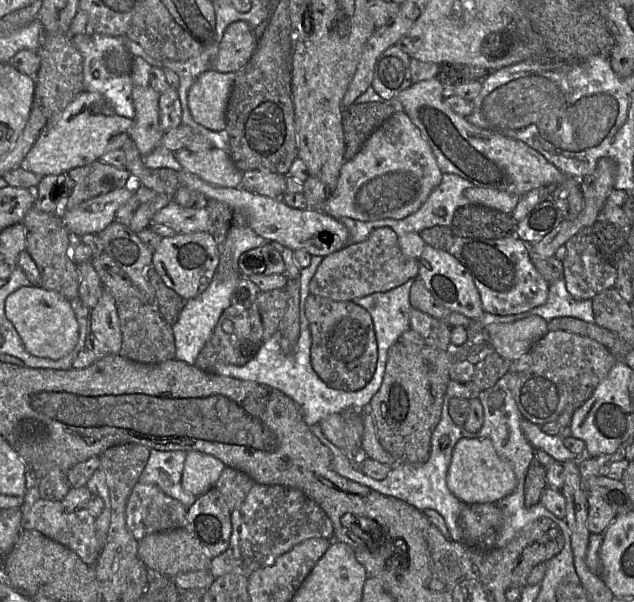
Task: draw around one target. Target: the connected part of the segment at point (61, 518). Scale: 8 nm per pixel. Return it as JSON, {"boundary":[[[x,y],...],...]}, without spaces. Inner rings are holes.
{"boundary":[[[39,499],[27,514],[22,514],[21,528],[37,530],[48,538],[72,550],[87,565],[93,566],[101,551],[95,531],[96,517],[82,507],[73,512],[67,512],[61,501]]]}

